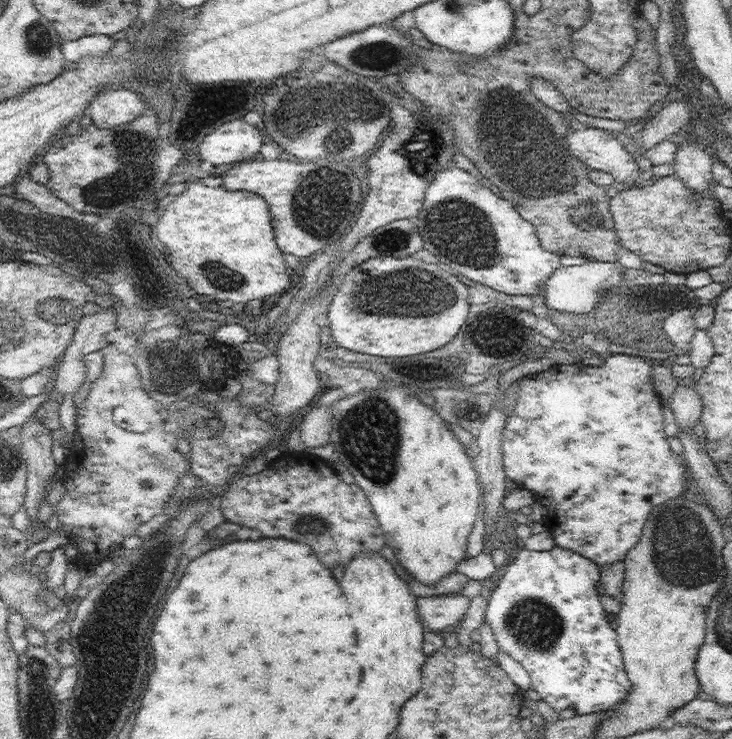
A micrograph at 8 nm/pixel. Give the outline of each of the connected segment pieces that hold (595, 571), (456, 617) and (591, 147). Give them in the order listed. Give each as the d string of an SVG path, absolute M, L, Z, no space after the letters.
M554 546L550 550L538 552L528 550L521 547L516 558L507 566L505 566L504 575L500 577L497 585L491 586L492 595L489 598L488 606L485 612L486 623L491 627L495 636L497 646L502 652L506 652L514 660L517 660L523 668L525 668L531 678L531 688L535 689L540 698L544 700L556 713L566 710L566 708L574 708L578 715L588 713L602 713L608 709L612 709L614 705L618 705L620 701L624 701L626 695L632 689L632 682L628 680L626 670L624 668L622 652L618 646L618 636L616 629L610 626L601 602L600 595L596 586L600 582L600 567L588 560L585 556L574 551L569 551L560 546Z
M462 594L416 597L420 622L433 631L461 624L471 599Z
M594 127L570 129L566 133L570 152L590 169L612 174L626 185L640 184L637 161L628 153L614 132Z

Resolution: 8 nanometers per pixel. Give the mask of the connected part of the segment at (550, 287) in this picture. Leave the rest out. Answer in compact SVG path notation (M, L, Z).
M591 260L578 266L556 267L550 278L546 280L545 303L548 308L554 308L558 312L572 312L572 314L584 314L598 306L602 294L606 294L610 288L621 284L624 278L624 268L617 262L600 262Z

